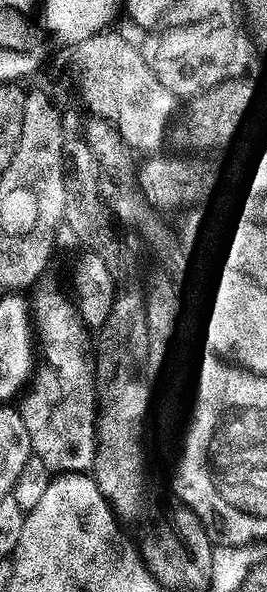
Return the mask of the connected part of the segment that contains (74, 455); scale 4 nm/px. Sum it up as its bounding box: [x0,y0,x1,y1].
[20,293,99,474]

